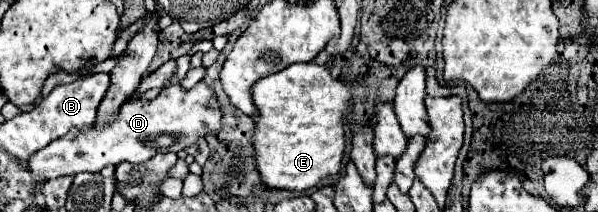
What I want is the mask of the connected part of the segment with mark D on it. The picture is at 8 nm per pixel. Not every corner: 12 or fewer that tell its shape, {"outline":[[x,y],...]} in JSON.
{"outline":[[201,81],[123,103],[27,159],[35,181],[181,151],[221,127]]}

